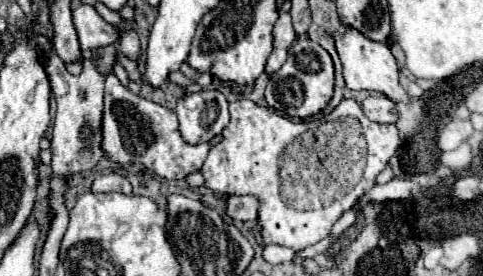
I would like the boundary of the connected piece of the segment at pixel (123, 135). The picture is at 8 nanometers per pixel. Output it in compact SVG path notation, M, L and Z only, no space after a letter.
M113 73L107 75L103 109L103 153L111 161L119 165L141 163L163 179L187 179L187 175L201 171L207 153L219 141L221 136L215 136L199 145L187 145L187 141L183 141L179 133L179 123L173 111L165 109L159 103L133 95L127 87L119 83L119 79Z

